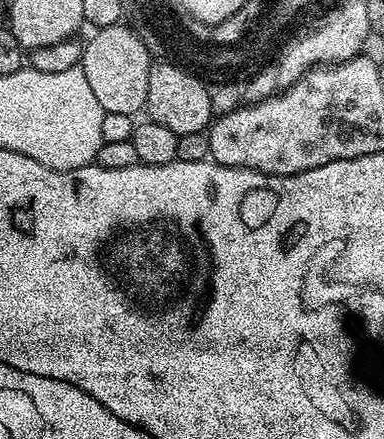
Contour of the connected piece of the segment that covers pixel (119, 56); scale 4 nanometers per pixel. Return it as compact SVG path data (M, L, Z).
M115 25L96 29L83 47L80 68L104 112L135 116L147 103L153 59L132 28Z

